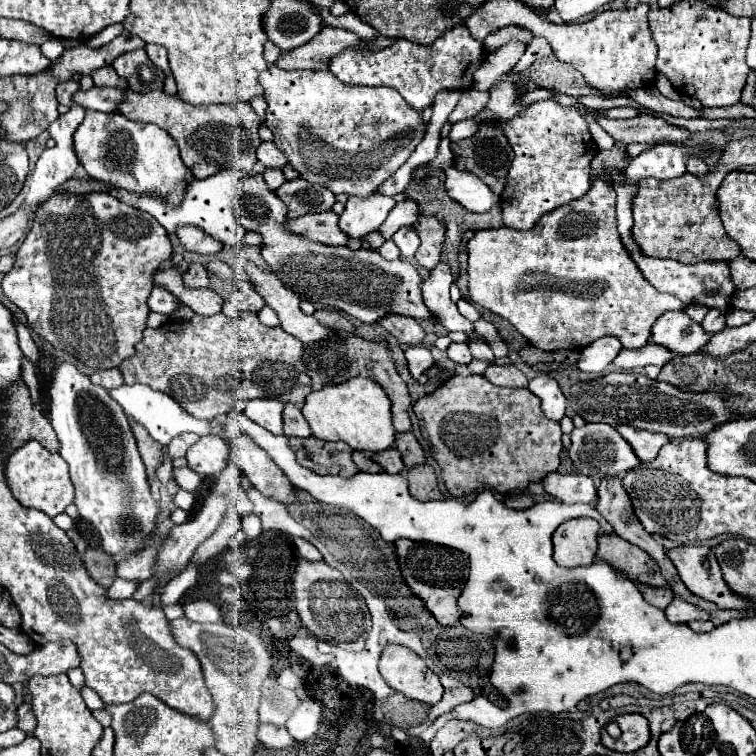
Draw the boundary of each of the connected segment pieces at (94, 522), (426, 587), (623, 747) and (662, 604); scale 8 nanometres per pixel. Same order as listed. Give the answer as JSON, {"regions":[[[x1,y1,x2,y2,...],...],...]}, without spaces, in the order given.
{"regions":[[[60,361,54,369,50,383,50,421,60,441,60,455,70,465,70,479,76,489,74,505,80,517,86,519,98,531,102,549,112,557,118,557,122,553,130,555,144,549,150,541,160,509,148,485,146,469,136,449,136,439,132,435,124,409,120,409,120,405,112,401,110,393,104,387,92,385,92,381,72,363]],[[410,539,394,541,396,557,400,561,402,577,406,585,412,589,416,597,424,601,424,607,434,615,440,625,456,625,464,615,458,607,458,597,462,593,464,581,468,577,468,557,456,549,432,545,432,543,418,543]],[[630,713,630,715,618,715,616,723,622,731,620,739,612,739,606,729,602,729,602,745,612,749,612,751,638,751,642,749,648,739,650,739,650,729,648,729,648,721,646,717,642,717,640,713]],[[644,587,644,589,642,589,642,595,644,595,644,599,646,599,650,605,654,605,654,607,658,607,658,609,666,609,666,607,670,605,670,601,674,599,674,593,672,593,670,587,662,587,662,589]]]}

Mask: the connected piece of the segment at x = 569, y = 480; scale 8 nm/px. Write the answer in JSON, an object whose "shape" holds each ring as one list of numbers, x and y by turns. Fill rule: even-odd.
{"shape":[[550,473,542,485,552,499,564,503,594,503,598,497,596,483,580,473]]}

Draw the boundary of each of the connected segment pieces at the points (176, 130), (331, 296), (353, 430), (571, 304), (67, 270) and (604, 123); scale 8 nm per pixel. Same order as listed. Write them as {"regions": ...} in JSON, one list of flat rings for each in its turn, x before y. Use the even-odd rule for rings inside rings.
{"regions":[[[104,65,92,73,96,87,120,87,126,91,124,105,118,107,120,113,130,117,132,121,156,123,158,127,166,129,178,143,180,155,184,165,192,171,196,179,206,179,216,175,222,169,240,169,244,173,252,173,256,165,256,149,260,145,258,127,260,117,256,117,250,103,236,101,232,105,184,105,178,97,166,95,164,91,150,91,150,93,134,93,128,89,126,81,118,77,112,65]],[[252,175,238,185,236,219,246,231,262,235,262,259,270,271,302,299,308,299,318,309,334,307,362,323,374,323,390,313,408,315,414,319,432,319,420,295,420,275,408,261,388,261,370,249,350,251,348,247,330,247,296,237,288,231,288,207,272,193,262,175]],[[354,377,346,383,340,385,328,385,322,391,312,391,306,395,306,403,302,407,302,413,310,425,310,431,316,439,320,441,344,441,350,445,354,451,364,451,364,453,378,453,384,449,390,449,394,445,394,427,392,427,392,413,390,413,390,399,384,395,384,389,376,385,372,379,364,377]],[[594,179,588,193,580,199,554,209,540,217,530,231,512,227,478,231,468,241,468,275,470,299,484,309,508,319,536,349,560,351,582,349,602,335,616,335,626,349,640,349,650,339,654,321,668,313,684,309,684,303,670,293,660,293,650,287,640,269,624,249,616,231,616,193,610,183],[544,275,566,279,572,283,544,283]],[[90,193,90,195,78,195,78,197,50,197,44,205,40,205,40,209,36,211,32,229,28,231,24,243,18,249,18,261,14,265,14,269,10,273,4,275,2,279,2,291,4,295,18,307,24,311,26,319,28,319,28,327,32,331,36,331,40,337,44,337,52,347,66,351,70,355,74,355,78,361,82,361,86,367,100,371,100,369,112,369,112,367,120,367,122,361,126,361,128,357,132,357,132,353,136,353,136,343,142,339,142,333,146,329,146,321,148,321,148,297,150,291,154,287,152,283,152,273,160,267,162,261,166,261,172,255,172,243,168,239,166,229,150,215,144,211,138,211,130,205,124,205,122,201,118,201,116,197,112,197,110,193]],[[592,113,594,119,598,121,598,125,612,135,612,139,618,145,630,145,630,143,650,143,654,145,658,139,664,141,676,141,682,143,690,137,690,131,680,129,670,125,666,119,662,117,654,117,654,115,640,115,634,119,624,119,624,121,616,121,616,119,608,119,606,115,600,113]]]}

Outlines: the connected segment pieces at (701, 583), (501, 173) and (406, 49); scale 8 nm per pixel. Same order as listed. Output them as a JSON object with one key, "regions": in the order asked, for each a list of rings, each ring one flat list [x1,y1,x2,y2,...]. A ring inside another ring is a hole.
{"regions":[[[684,545,668,551,668,557,690,593,716,603,720,609,746,609,754,605,728,589,720,565,708,547]],[[486,121,486,123,480,123,478,125,478,131,464,139,464,141,458,141,458,143,452,143,450,145,452,149,452,155,454,155,454,167,456,169,466,169,466,171,472,171,474,175,478,175,496,195,502,193,504,185,506,185,506,175,508,175,508,167,514,159,514,151,502,131,502,125,498,121]],[[456,25,454,29,444,31,432,45,416,45,408,39,396,39,392,47,382,51,358,51,346,49,338,57,332,59,330,71,342,83,348,85,366,85,366,87,390,87,396,89,412,109,422,113,432,107,434,95,442,89,470,89,474,79,474,71,484,63,486,51,482,41,474,41,468,33,466,25]]]}

